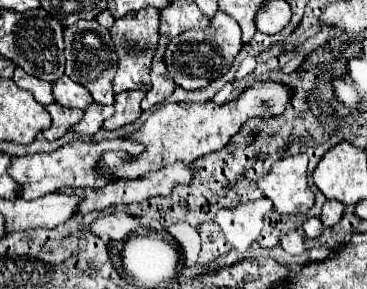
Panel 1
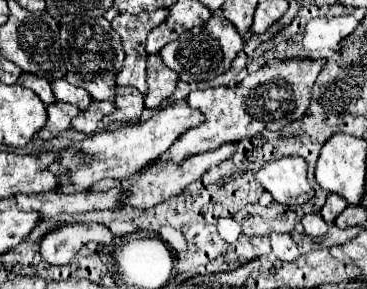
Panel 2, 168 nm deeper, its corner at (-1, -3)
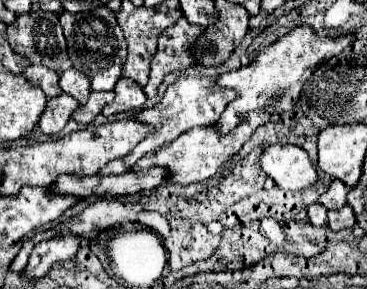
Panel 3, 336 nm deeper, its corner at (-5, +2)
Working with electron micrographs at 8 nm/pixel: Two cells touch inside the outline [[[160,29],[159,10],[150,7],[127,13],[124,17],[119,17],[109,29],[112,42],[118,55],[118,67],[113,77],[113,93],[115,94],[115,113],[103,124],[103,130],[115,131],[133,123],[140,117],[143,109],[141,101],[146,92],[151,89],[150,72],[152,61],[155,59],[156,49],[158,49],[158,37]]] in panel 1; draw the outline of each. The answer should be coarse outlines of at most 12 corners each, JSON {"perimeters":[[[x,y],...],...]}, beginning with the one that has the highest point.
{"perimeters":[[[159,10],[119,17],[113,93],[149,91]],[[145,91],[115,94],[115,113],[103,130],[115,131],[136,121]]]}

